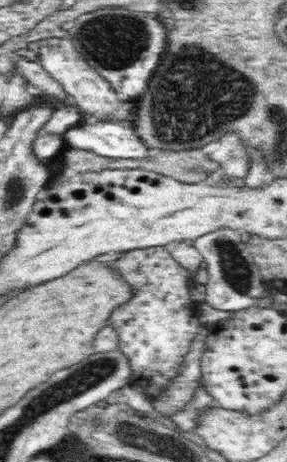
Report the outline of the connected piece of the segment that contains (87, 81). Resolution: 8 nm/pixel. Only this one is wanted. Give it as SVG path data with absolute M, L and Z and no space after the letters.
M59 38L41 40L38 51L43 68L62 86L62 89L75 99L76 109L81 112L86 122L114 122L115 124L133 125L137 118L137 100L124 100L97 70L77 52L72 41Z

